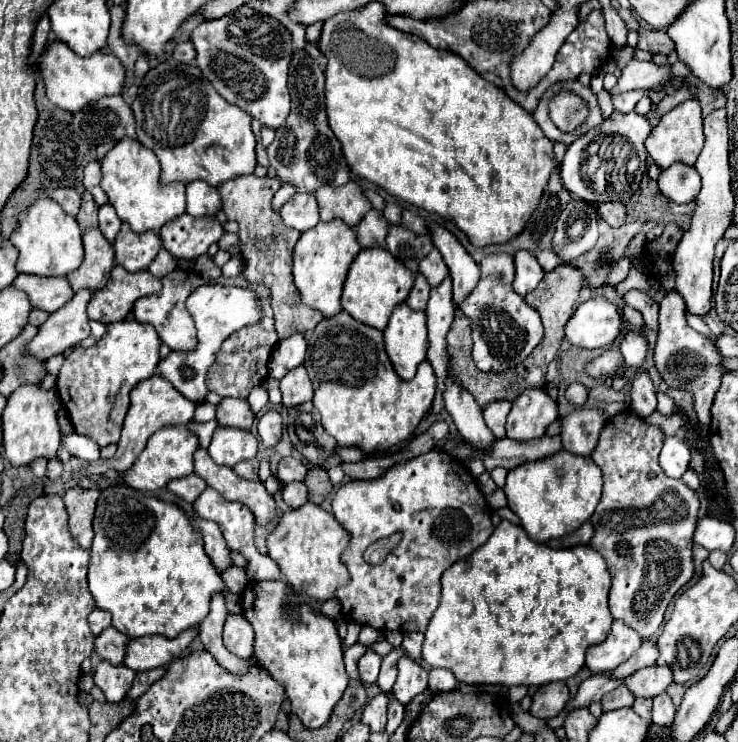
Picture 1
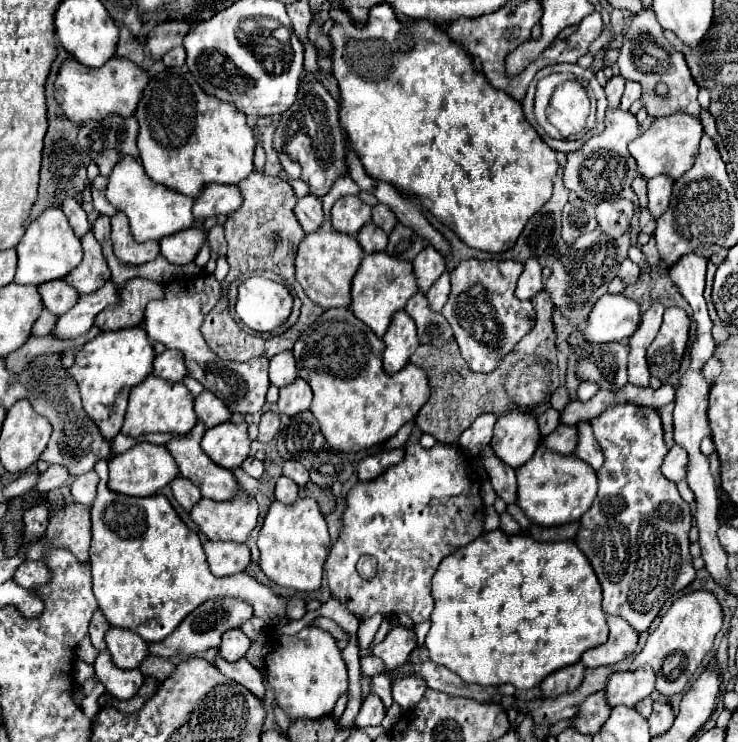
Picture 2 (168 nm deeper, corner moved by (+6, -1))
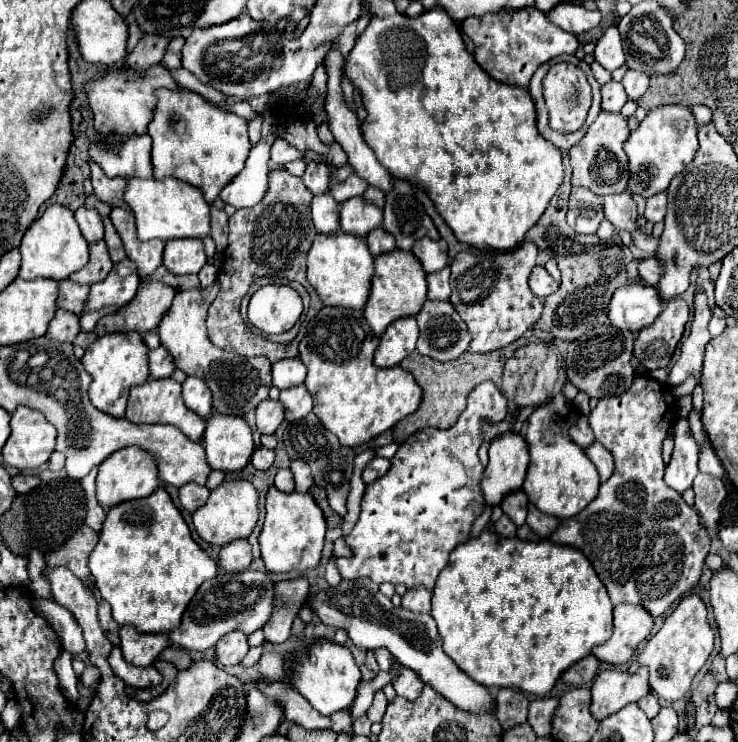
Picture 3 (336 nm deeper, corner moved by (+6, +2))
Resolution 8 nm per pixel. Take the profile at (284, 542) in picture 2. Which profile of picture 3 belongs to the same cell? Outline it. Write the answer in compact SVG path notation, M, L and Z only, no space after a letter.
M275 487L267 491L267 517L263 529L259 533L261 559L269 573L291 573L291 571L307 571L317 569L321 565L321 551L325 541L327 523L323 511L313 501L309 493L281 493Z

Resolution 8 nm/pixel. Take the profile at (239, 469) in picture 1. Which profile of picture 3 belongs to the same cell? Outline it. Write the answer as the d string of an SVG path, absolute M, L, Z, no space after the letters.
M259 447L259 449L253 453L251 463L253 463L257 469L269 469L269 467L273 465L273 459L275 459L275 453L273 453L273 451Z

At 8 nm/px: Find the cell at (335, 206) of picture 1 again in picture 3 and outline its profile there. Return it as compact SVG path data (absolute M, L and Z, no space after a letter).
M353 197L341 203L339 227L343 233L365 237L369 231L379 227L383 221L383 211L363 197Z

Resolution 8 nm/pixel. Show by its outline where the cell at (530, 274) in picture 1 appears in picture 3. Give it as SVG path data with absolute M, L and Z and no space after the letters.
M535 265L531 275L529 275L529 287L539 299L545 299L547 295L555 293L559 285L553 281L553 277L545 271L543 265Z

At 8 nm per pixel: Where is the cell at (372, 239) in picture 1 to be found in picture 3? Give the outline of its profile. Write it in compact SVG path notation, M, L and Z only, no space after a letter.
M383 227L373 229L373 231L365 237L365 241L367 241L367 247L369 247L369 251L371 251L373 255L381 255L381 253L387 253L387 251L395 249L395 239L393 239L393 235L387 235L387 231L383 231Z

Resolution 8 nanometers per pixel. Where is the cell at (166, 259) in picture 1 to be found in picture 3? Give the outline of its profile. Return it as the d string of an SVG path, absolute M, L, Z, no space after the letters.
M105 217L105 219L103 219L103 225L105 225L105 237L103 237L103 239L105 239L107 247L109 247L111 261L117 265L119 261L123 261L123 259L125 259L123 243L121 243L121 239L119 239L119 235L117 235L115 227L111 225L111 219L109 219L109 217Z

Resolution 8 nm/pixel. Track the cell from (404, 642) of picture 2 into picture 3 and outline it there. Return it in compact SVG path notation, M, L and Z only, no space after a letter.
M417 587L415 591L407 591L401 599L401 607L411 613L431 613L431 593Z

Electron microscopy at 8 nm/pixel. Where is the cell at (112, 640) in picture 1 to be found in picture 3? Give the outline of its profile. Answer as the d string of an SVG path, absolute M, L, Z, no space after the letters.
M131 625L119 629L121 651L127 663L137 667L149 667L159 657L159 653L169 645L167 635L143 635Z

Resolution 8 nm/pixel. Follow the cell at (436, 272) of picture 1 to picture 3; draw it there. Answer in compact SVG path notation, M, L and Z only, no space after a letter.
M429 237L421 239L413 247L413 255L421 261L425 273L435 273L447 265L447 243L443 239L441 241L431 241Z

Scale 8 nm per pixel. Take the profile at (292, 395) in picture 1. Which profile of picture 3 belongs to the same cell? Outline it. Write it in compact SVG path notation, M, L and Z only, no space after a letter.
M295 385L295 387L283 389L279 401L283 403L283 407L287 411L285 413L287 421L299 421L299 419L303 419L311 411L311 407L313 407L311 393L307 391L305 385Z

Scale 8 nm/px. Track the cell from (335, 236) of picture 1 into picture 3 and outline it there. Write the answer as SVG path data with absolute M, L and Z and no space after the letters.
M319 233L313 239L313 245L307 253L307 281L311 283L311 287L317 291L325 305L363 309L369 295L371 275L373 275L373 255L369 253L365 239L347 233L335 235Z

